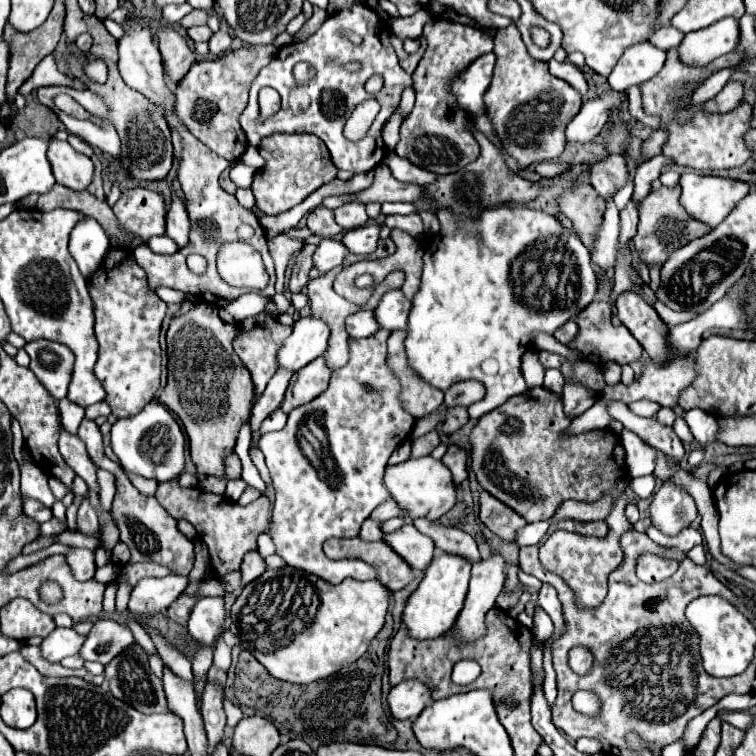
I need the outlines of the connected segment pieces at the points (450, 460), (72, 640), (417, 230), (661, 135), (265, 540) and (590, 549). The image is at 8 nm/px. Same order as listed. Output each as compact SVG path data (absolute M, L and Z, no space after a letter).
M450 444L450 446L448 446L448 452L446 452L444 458L442 458L442 462L450 468L450 472L452 472L456 484L460 484L462 480L468 478L468 468L466 468L468 452L466 452L464 448Z
M56 628L50 636L46 636L40 644L42 656L50 662L60 662L66 656L78 654L84 644L84 636L80 636L74 628Z
M410 214L410 216L386 216L384 218L384 226L388 226L390 230L398 228L402 232L408 232L410 236L420 236L424 232L422 228L422 220L418 214Z
M654 130L654 134L644 142L644 148L642 148L646 158L652 158L652 156L660 154L664 140L666 140L666 132L664 130Z
M262 533L258 536L257 548L263 559L276 553L276 547L268 533Z
M620 494L618 498L614 498L612 510L604 520L608 526L608 534L604 538L580 536L580 534L558 530L540 546L540 554L538 554L540 564L548 572L560 576L568 584L568 588L574 592L574 600L576 600L578 608L596 608L598 604L602 604L602 600L606 596L606 578L622 562L620 536L626 530L632 530L632 524L624 516L626 504L628 504L626 494Z

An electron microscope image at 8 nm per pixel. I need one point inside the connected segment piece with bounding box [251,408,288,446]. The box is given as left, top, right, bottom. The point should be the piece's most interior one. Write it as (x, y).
(277, 420)

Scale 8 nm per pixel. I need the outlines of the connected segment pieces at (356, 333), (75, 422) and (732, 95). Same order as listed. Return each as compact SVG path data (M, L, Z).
M360 310L346 320L346 328L350 338L368 338L380 328L380 324L376 322L372 310Z
M62 398L58 402L58 410L60 410L60 420L62 420L62 428L68 432L68 434L76 434L82 418L84 418L84 408L70 402L68 398Z
M728 82L712 100L704 102L700 108L702 110L708 110L708 112L730 112L738 106L738 102L742 100L742 92L744 92L744 86L740 82Z

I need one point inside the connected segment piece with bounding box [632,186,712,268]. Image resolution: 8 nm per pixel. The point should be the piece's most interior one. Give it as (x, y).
(664, 226)

